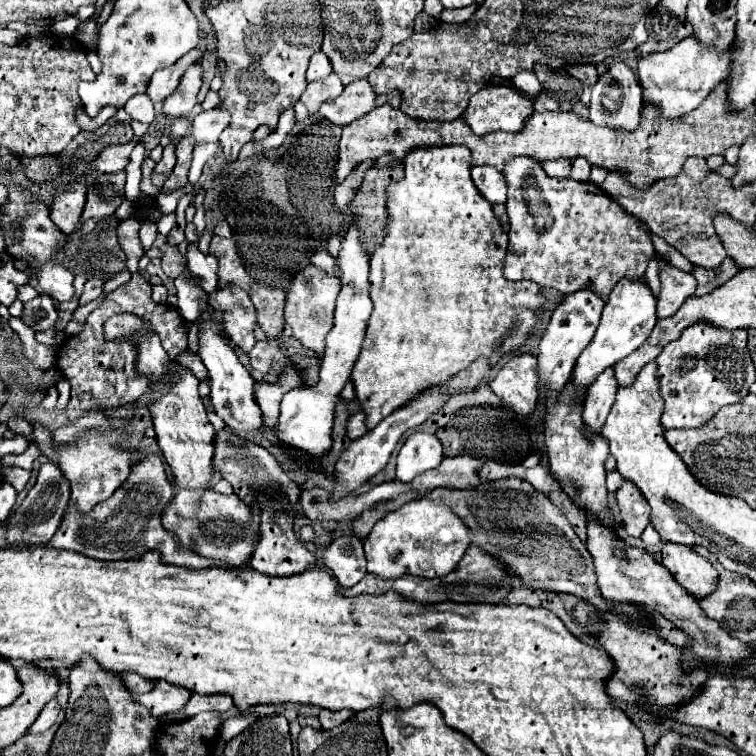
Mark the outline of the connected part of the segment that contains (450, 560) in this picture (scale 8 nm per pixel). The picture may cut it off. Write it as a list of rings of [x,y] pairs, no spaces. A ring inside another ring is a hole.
[[[413,500],[381,518],[365,540],[367,570],[381,578],[415,574],[423,578],[445,576],[455,570],[469,546],[465,524],[441,500]]]

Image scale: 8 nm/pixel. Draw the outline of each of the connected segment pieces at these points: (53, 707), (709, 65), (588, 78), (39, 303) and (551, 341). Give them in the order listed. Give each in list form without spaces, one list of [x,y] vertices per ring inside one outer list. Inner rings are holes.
[[[51,700],[51,702],[41,710],[41,714],[39,714],[37,720],[33,722],[33,726],[29,728],[29,734],[41,734],[41,732],[49,730],[49,728],[53,726],[57,714],[59,714],[59,704],[57,704],[57,700]]]
[[[695,34],[687,36],[675,48],[663,50],[663,52],[653,52],[651,56],[643,56],[637,66],[637,76],[643,86],[643,100],[657,104],[663,116],[667,118],[677,118],[683,114],[689,114],[695,110],[707,96],[709,92],[723,82],[727,76],[729,68],[733,66],[733,50],[737,44],[733,42],[727,50],[717,50],[715,46],[705,46],[699,44],[699,38]]]
[[[573,64],[573,66],[565,66],[565,70],[571,76],[579,78],[583,82],[583,86],[593,86],[595,80],[599,78],[599,74],[597,74],[597,70],[595,70],[593,64]]]
[[[39,294],[37,298],[25,302],[21,320],[33,328],[35,332],[41,330],[49,330],[55,326],[57,322],[57,308],[55,308],[55,300],[49,294]]]
[[[583,288],[581,292],[567,294],[563,302],[555,308],[551,316],[551,324],[547,324],[541,344],[539,344],[539,390],[549,394],[557,394],[571,378],[571,372],[575,368],[575,362],[579,354],[589,346],[589,342],[595,336],[595,330],[601,320],[601,312],[605,308],[605,300],[593,290],[593,288]]]

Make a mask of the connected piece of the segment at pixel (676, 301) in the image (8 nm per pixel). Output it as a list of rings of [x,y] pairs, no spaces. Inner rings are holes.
[[[661,260],[660,267],[661,289],[657,316],[659,318],[669,318],[679,310],[679,306],[685,302],[685,298],[695,292],[697,280],[693,278],[693,274],[675,268],[667,260]]]

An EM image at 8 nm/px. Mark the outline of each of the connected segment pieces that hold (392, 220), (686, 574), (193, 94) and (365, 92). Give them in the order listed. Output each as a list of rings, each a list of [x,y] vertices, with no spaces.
[[[419,146],[413,148],[405,158],[405,176],[399,182],[389,184],[387,188],[387,222],[383,226],[383,242],[375,246],[375,252],[371,256],[371,298],[373,298],[373,312],[367,322],[361,354],[353,366],[353,382],[355,382],[355,394],[361,400],[363,412],[367,414],[367,428],[375,428],[387,414],[391,414],[395,408],[407,404],[415,394],[425,390],[431,384],[443,384],[449,380],[455,372],[461,372],[475,360],[477,356],[487,356],[491,362],[495,362],[495,346],[497,342],[513,328],[513,338],[505,338],[505,342],[499,346],[497,356],[503,356],[511,350],[517,350],[519,346],[525,344],[527,334],[535,330],[535,320],[537,320],[537,310],[543,306],[545,298],[535,282],[511,282],[503,276],[503,262],[507,256],[507,234],[501,230],[497,218],[493,216],[491,206],[483,196],[479,196],[479,190],[475,188],[471,180],[471,152],[467,146]]]
[[[665,542],[661,556],[663,566],[667,566],[669,572],[673,572],[675,580],[695,598],[707,596],[707,592],[715,590],[717,570],[693,548],[675,542]]]
[[[195,64],[183,74],[177,90],[165,98],[163,114],[173,116],[173,118],[191,114],[197,106],[199,88],[201,88],[201,64]]]
[[[359,78],[345,86],[343,94],[335,98],[333,104],[323,104],[319,114],[331,120],[333,124],[347,126],[359,116],[363,116],[367,110],[371,110],[377,102],[377,94],[367,78]]]

